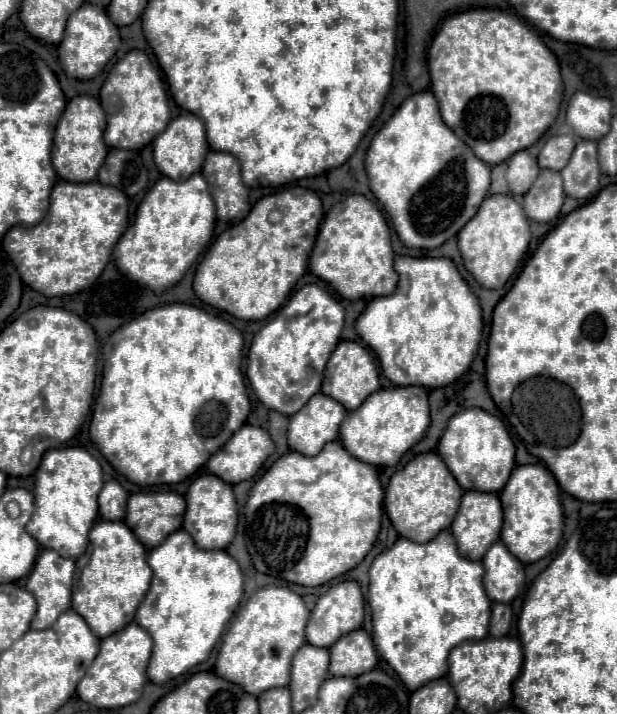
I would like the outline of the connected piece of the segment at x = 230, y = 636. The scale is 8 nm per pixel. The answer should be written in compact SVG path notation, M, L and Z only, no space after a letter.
M284 586L260 588L230 620L226 634L222 636L214 672L228 682L242 686L248 694L262 694L270 688L288 686L290 662L298 648L306 644L304 628L310 618L304 600Z

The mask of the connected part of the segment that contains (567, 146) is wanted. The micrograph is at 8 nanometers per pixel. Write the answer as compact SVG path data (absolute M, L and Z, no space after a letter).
M562 134L562 136L552 136L544 148L540 150L538 154L538 164L542 168L550 168L550 170L562 170L570 156L572 156L572 150L576 146L576 140L568 134Z

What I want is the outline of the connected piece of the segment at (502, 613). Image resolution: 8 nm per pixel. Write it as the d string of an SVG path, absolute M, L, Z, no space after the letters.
M492 604L492 618L490 618L490 636L506 636L512 622L512 608L510 604Z

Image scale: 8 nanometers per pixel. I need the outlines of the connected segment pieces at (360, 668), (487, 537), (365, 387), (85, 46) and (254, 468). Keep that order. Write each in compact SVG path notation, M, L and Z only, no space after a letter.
M360 628L342 636L330 648L330 674L332 676L358 676L370 672L378 664L372 638Z
M468 490L462 496L462 504L452 522L452 534L458 544L458 552L468 560L482 560L486 550L500 538L502 528L502 506L496 494Z
M342 340L334 354L330 356L328 364L326 364L326 370L324 370L324 382L322 382L322 394L338 400L346 410L356 410L374 390L380 388L380 376L378 376L378 370L376 370L376 364L374 364L374 358L372 354L358 342L348 342L348 340Z
M82 4L68 18L64 40L58 46L58 58L62 62L64 72L70 78L88 80L88 78L94 78L106 66L106 62L116 54L118 46L120 46L118 26L114 26L114 22L110 22L106 10L98 8L94 4Z
M244 424L218 454L210 456L206 468L224 482L238 484L252 478L272 452L274 442L270 440L270 434L260 426Z

